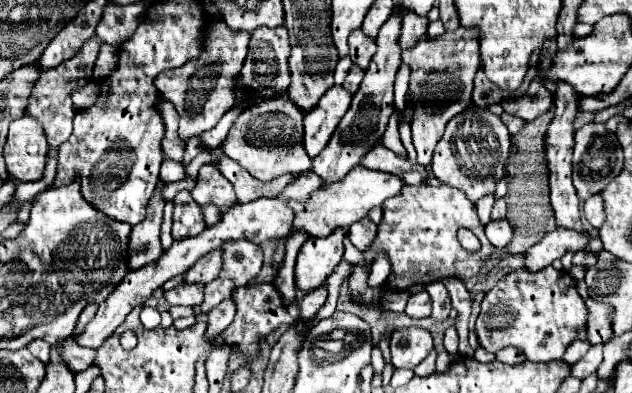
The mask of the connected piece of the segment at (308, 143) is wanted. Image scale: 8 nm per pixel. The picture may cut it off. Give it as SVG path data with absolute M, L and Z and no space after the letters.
M335 84L323 94L317 108L305 114L303 146L309 158L315 158L323 150L323 146L327 146L349 104L351 104L351 94L343 86Z

